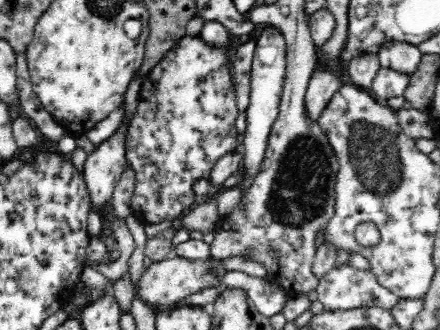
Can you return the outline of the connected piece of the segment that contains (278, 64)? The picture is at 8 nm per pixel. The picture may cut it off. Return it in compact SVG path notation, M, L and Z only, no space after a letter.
M270 26L255 41L255 52L251 60L250 103L246 108L246 129L244 131L245 158L242 164L246 168L246 177L242 180L242 192L251 186L255 174L261 170L261 162L267 150L271 128L279 114L281 88L286 72L286 42L277 28Z

